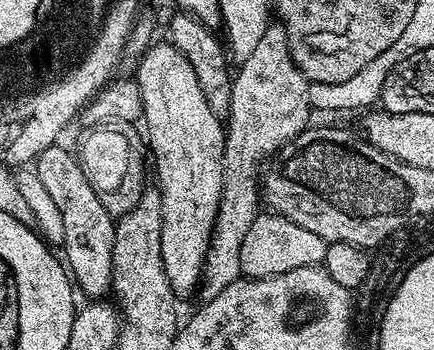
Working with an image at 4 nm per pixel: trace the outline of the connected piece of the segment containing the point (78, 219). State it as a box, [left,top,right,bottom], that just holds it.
[33,143,115,299]

